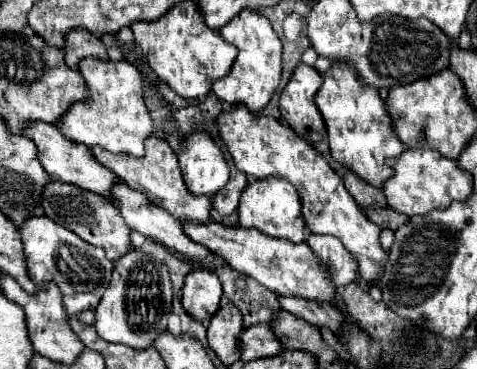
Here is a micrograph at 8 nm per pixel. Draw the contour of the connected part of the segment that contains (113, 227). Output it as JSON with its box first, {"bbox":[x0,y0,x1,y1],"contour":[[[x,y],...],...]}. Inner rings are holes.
{"bbox":[43,181,133,261],"contour":[[[55,181],[45,187],[43,207],[45,207],[45,215],[51,217],[55,223],[69,227],[69,231],[75,231],[75,235],[79,235],[83,241],[87,241],[95,247],[103,247],[109,261],[117,261],[123,253],[133,251],[131,237],[129,237],[131,231],[129,231],[129,227],[125,227],[125,221],[121,219],[121,211],[117,211],[117,207],[113,207],[113,203],[109,199],[105,199],[97,193],[83,191],[75,185],[63,183],[63,181]]]}

